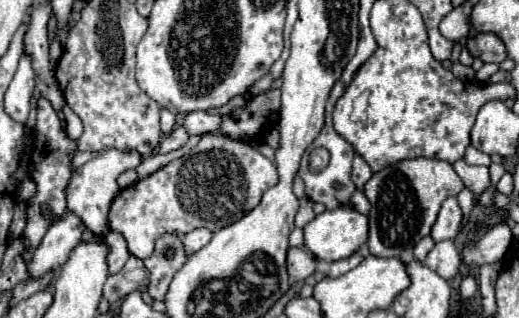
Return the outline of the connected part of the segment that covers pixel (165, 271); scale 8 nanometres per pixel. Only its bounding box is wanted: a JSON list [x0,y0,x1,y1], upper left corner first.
[144,234,188,300]

